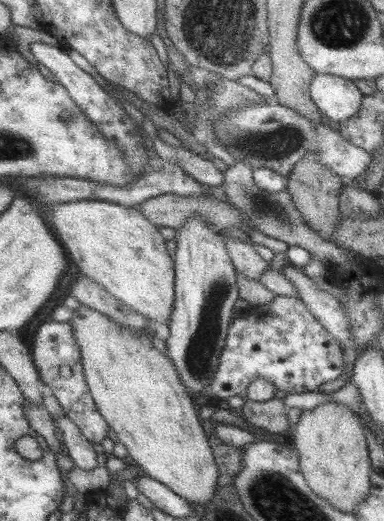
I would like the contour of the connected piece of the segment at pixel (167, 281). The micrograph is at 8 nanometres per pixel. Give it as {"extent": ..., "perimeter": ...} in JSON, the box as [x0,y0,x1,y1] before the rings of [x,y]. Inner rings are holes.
{"extent":[49,199,175,326],"perimeter":[[[80,199],[54,205],[49,222],[70,261],[79,266],[82,275],[89,276],[126,306],[149,318],[153,326],[156,323],[169,323],[171,308],[175,303],[175,259],[170,256],[159,227],[152,224],[138,207]]]}

